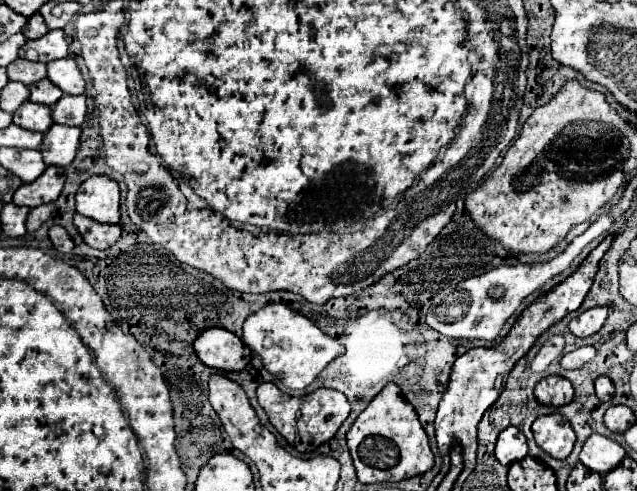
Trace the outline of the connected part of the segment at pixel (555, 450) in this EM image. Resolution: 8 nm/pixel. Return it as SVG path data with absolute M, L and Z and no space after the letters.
M547 414L539 416L533 422L533 434L537 446L543 448L553 458L567 458L575 444L575 432L569 420L561 414Z

